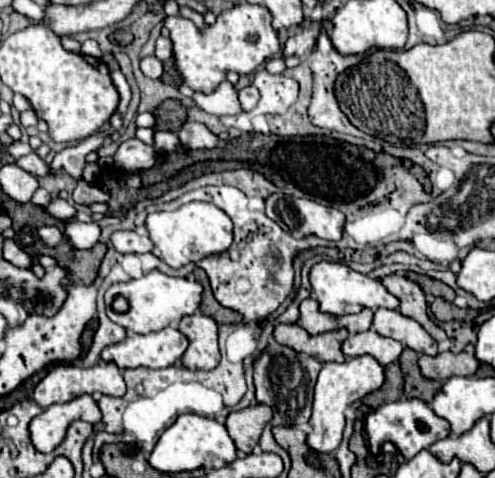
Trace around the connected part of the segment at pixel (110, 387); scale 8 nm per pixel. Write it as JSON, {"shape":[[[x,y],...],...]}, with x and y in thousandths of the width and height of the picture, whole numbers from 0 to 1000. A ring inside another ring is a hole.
{"shape":[[[200,759],[200,764],[188,764],[180,772],[172,768],[160,768],[160,764],[111,764],[95,785],[91,793],[79,797],[79,805],[71,810],[67,818],[67,839],[95,856],[111,843],[135,843],[135,839],[147,839],[156,835],[160,826],[188,826],[188,822],[204,822],[204,826],[220,826],[220,831],[248,831],[253,826],[253,797],[236,772],[232,759]]]}

